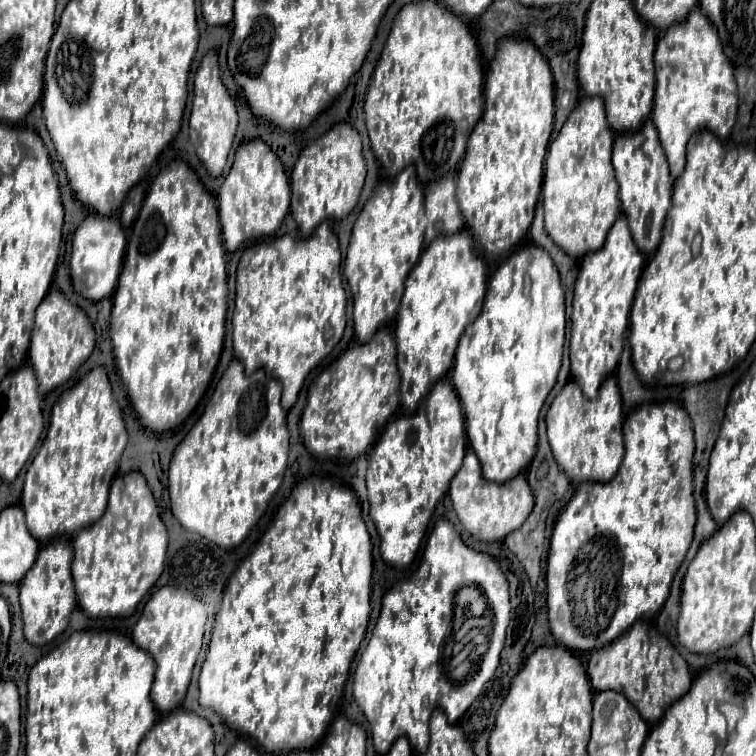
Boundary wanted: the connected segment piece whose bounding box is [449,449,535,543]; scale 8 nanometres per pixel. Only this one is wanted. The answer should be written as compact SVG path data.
M467 449L465 457L463 457L463 465L451 481L449 497L453 501L455 513L461 521L461 525L465 527L465 531L469 531L473 537L479 537L481 541L487 541L487 543L501 541L501 539L505 539L507 533L519 529L535 507L535 493L527 481L527 475L521 473L505 483L487 481L483 477L481 463L471 449Z

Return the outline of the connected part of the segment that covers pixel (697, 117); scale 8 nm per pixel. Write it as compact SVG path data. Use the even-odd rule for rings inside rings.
M695 7L685 17L685 21L671 25L657 41L655 71L657 87L651 119L669 161L671 177L677 179L685 167L685 145L689 137L697 129L707 127L725 139L731 133L737 113L737 85L733 79L733 65L721 49L715 25L699 7Z

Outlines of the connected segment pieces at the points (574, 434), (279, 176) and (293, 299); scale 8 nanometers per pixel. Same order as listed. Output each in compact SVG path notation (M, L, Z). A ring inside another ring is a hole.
M607 377L601 383L595 401L587 399L575 381L569 381L561 389L561 393L553 399L545 423L555 461L561 465L561 469L567 473L567 477L573 483L611 481L615 477L625 455L623 433L621 433L623 401L615 377Z
M261 139L243 141L235 151L231 171L217 193L219 219L227 251L235 251L243 241L251 237L273 235L289 209L289 199L291 187L281 159Z
M323 221L307 239L281 235L275 241L257 243L243 251L237 267L235 357L245 361L247 373L265 367L283 385L281 405L289 411L309 371L339 343L345 329L345 307L339 239L331 231L329 221ZM327 325L333 329L331 339L325 339Z

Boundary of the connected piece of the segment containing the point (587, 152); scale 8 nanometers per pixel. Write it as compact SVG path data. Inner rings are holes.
M581 97L547 151L543 183L545 229L551 239L575 259L597 251L621 213L611 165L613 139L615 133L607 123L603 97Z

